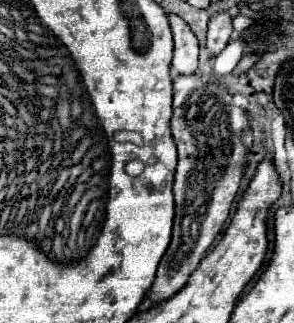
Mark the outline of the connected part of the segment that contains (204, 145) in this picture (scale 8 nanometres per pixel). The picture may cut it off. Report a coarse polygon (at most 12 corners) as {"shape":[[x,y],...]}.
{"shape":[[176,76],[172,242],[148,292],[176,294],[222,230],[248,126],[230,90]]}

